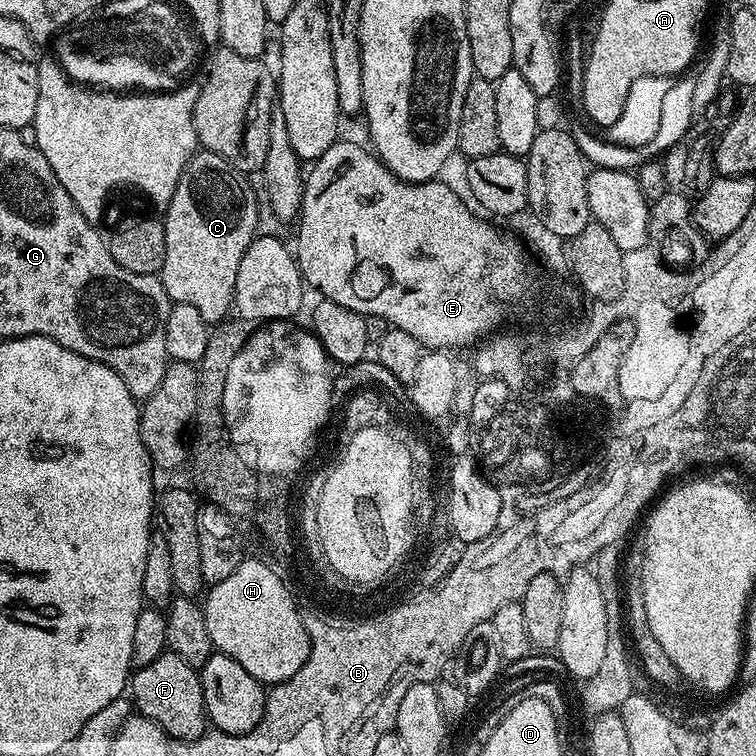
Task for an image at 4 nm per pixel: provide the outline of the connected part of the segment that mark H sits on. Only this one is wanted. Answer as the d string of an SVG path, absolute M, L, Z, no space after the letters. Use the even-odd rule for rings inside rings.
M263 559L241 560L230 578L222 578L222 582L211 585L207 592L202 607L215 651L224 652L246 666L248 673L265 686L280 684L302 670L312 644L308 641L300 609Z

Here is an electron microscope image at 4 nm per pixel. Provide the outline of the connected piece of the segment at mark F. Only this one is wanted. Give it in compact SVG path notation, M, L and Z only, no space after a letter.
M166 650L154 658L150 666L136 668L131 673L130 699L139 715L150 718L150 722L158 722L158 726L162 726L164 733L173 741L199 740L209 727L200 673L197 669L186 666L186 662L182 662L182 658L173 652Z

